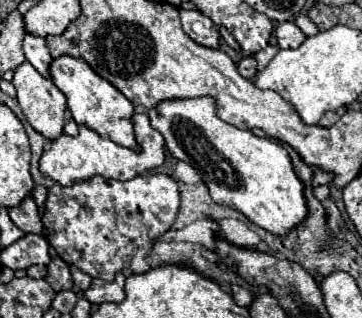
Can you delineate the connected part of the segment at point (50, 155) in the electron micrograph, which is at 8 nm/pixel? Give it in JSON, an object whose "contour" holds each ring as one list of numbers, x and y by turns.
{"contour":[[133,113,131,121,133,121,135,141,139,145,139,151,123,147,123,145,117,145,111,139,101,137,91,127,79,125,79,135,71,137,71,135,63,133,61,137,57,137,57,139,51,141,49,149,43,153,41,163,39,163,41,173,45,173,53,181,57,181,59,185,73,185,77,181,91,179,93,175,127,181,127,179,137,177,143,171,161,167,163,161,165,161,165,141,163,141,161,133,151,127,151,121,149,121,147,113]]}

